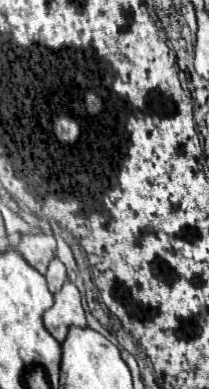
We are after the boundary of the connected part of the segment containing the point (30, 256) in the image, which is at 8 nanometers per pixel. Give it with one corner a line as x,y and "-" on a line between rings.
43,233
23,235
17,243
17,251
29,265
33,265
33,269
45,275
49,261
55,257
55,239
53,235
43,235

